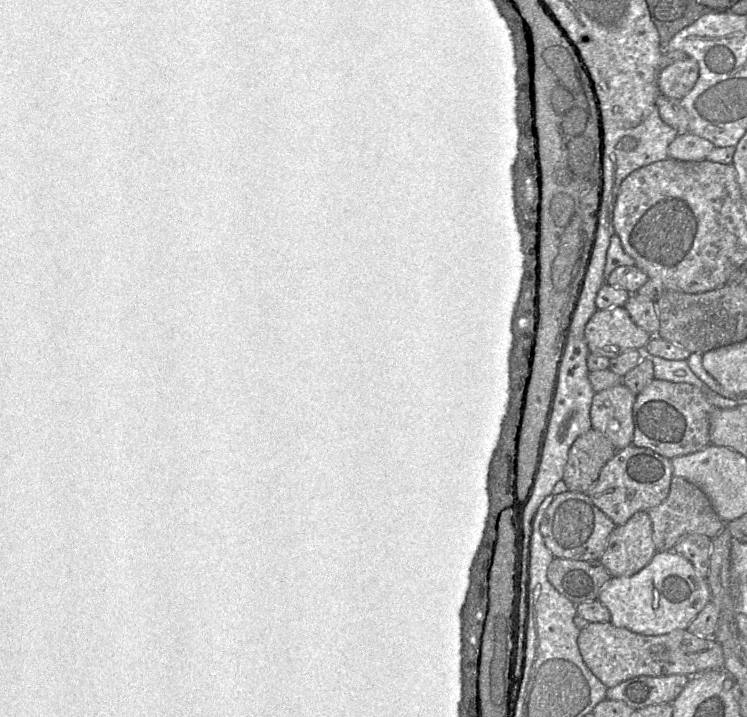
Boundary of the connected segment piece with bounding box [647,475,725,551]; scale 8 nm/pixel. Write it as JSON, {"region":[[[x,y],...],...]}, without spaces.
{"region":[[[674,475],[668,497],[647,513],[652,522],[653,542],[657,551],[672,550],[681,538],[689,534],[701,534],[713,540],[725,526],[706,494],[695,484]]]}

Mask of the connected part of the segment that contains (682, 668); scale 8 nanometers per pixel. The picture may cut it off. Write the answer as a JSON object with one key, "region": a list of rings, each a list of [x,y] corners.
{"region":[[[611,622],[589,623],[580,630],[578,646],[587,667],[607,688],[639,676],[661,677],[674,674],[693,676],[711,669],[724,669],[721,645],[714,638],[695,635],[688,629],[662,635],[642,635],[616,627]]]}

